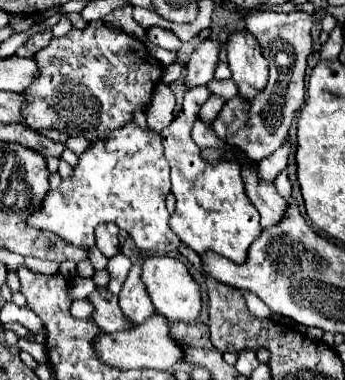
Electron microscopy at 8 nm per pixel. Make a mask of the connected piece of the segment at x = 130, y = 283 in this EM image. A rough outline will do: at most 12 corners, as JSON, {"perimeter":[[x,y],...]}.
{"perimeter":[[131,267],[119,305],[133,325],[155,313],[141,283],[141,267]]}

